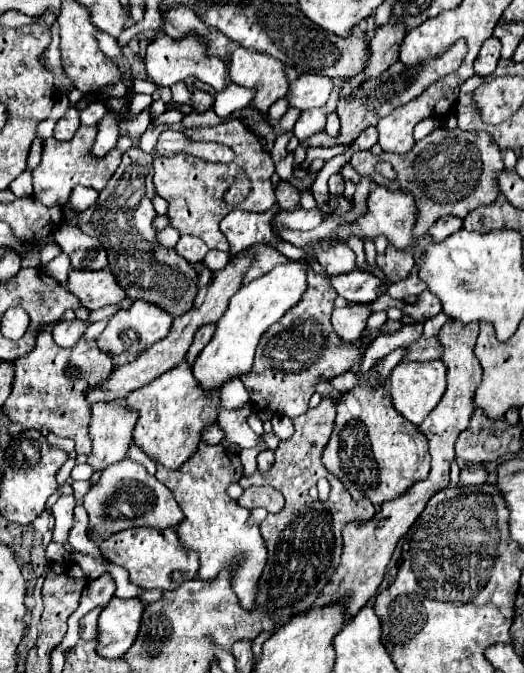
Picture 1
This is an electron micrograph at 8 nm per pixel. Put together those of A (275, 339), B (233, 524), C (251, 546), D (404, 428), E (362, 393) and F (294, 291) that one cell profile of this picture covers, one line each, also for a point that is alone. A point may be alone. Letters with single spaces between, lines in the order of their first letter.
A
B C
D E
F

